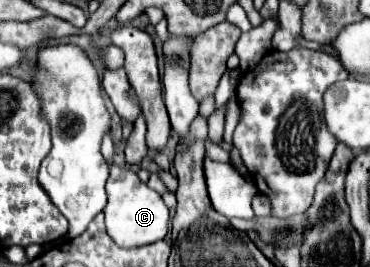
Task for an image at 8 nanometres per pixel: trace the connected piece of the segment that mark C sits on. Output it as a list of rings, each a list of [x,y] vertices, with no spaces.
[[[111,163],[111,173],[107,181],[107,205],[103,209],[105,213],[105,225],[109,237],[121,245],[121,247],[141,247],[155,243],[167,235],[169,225],[169,209],[163,203],[161,195],[149,189],[137,173],[133,173],[129,167],[117,167]]]

